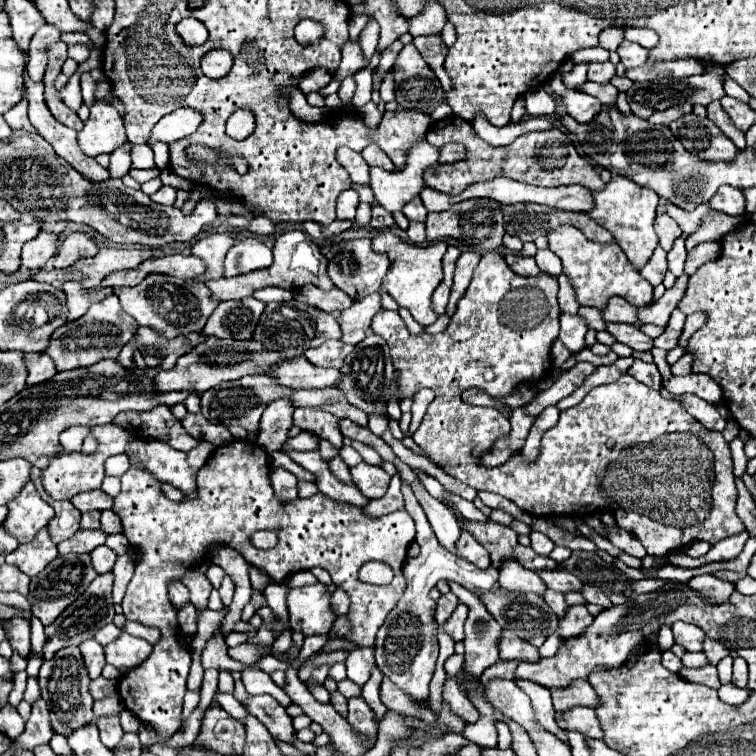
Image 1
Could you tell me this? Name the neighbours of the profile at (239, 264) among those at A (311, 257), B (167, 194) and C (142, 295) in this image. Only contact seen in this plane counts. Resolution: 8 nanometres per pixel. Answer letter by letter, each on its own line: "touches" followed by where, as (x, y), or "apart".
A: touches (252, 270)
B: apart
C: apart

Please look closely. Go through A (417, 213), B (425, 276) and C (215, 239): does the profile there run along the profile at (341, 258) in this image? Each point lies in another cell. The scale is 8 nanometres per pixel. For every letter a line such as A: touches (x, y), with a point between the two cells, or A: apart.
A: apart
B: touches (384, 255)
C: apart

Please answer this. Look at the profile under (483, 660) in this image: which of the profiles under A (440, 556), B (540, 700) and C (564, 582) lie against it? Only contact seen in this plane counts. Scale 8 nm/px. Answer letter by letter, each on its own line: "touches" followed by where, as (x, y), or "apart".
A: touches (463, 586)
B: apart
C: apart

